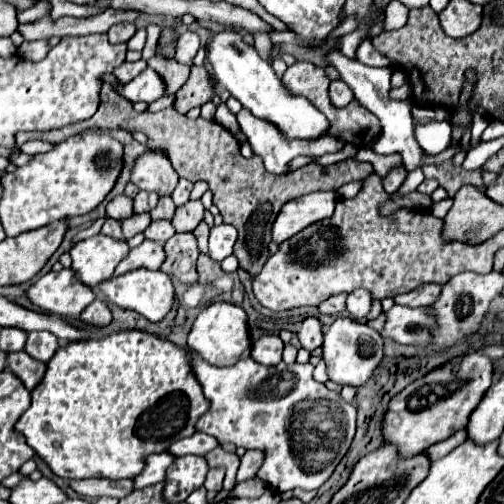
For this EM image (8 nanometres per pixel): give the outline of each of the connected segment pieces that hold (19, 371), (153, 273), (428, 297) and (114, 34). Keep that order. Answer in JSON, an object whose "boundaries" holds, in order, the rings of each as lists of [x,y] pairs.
{"boundaries":[[[[21,350],[15,354],[9,354],[9,368],[13,374],[17,374],[23,380],[27,390],[33,390],[43,380],[47,364],[31,358],[25,350]]],[[[137,268],[137,270],[131,270],[129,274],[121,274],[117,278],[111,276],[99,284],[99,290],[103,292],[103,296],[109,302],[117,304],[119,308],[135,310],[135,312],[143,314],[145,318],[149,318],[151,322],[159,322],[161,318],[165,318],[165,314],[173,306],[173,284],[171,284],[171,278],[161,270]]],[[[423,284],[407,294],[399,294],[395,296],[395,304],[405,304],[405,306],[425,306],[425,304],[433,304],[439,294],[441,294],[443,286],[441,284]]],[[[115,24],[115,26],[111,26],[109,28],[109,32],[107,32],[107,36],[109,36],[109,42],[111,44],[121,44],[121,42],[127,42],[133,34],[135,34],[135,24]]]]}

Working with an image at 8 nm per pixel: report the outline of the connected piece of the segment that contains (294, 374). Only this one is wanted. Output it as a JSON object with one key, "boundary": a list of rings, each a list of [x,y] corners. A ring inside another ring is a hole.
{"boundary":[[[193,356],[191,362],[203,394],[211,400],[211,408],[199,418],[197,430],[215,436],[221,444],[233,442],[243,448],[261,448],[265,452],[263,466],[257,476],[269,484],[275,492],[287,492],[293,488],[317,490],[333,474],[335,466],[347,454],[351,440],[355,436],[355,406],[347,404],[337,392],[329,390],[325,384],[313,380],[313,364],[285,364],[261,366],[253,358],[239,360],[233,366],[213,366],[201,356]]]}

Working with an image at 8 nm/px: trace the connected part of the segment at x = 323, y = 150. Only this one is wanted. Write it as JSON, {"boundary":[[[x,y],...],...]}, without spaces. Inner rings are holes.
{"boundary":[[[241,108],[239,112],[237,112],[237,120],[239,120],[239,126],[241,126],[241,130],[243,130],[243,134],[247,136],[247,140],[249,140],[249,144],[251,144],[251,148],[253,148],[253,152],[257,154],[257,156],[265,156],[263,158],[263,164],[265,164],[265,168],[271,172],[271,174],[285,174],[285,170],[287,170],[287,164],[295,158],[295,156],[301,156],[301,154],[305,154],[305,156],[321,156],[321,154],[327,154],[327,152],[339,152],[343,146],[345,146],[345,142],[341,142],[341,140],[337,140],[337,138],[333,138],[333,136],[323,136],[323,138],[317,138],[315,142],[313,140],[299,140],[299,138],[293,138],[293,140],[289,140],[289,138],[285,138],[281,132],[279,132],[279,128],[273,124],[273,122],[265,122],[263,118],[257,118],[257,116],[253,116],[251,112],[247,112],[245,108]]]}

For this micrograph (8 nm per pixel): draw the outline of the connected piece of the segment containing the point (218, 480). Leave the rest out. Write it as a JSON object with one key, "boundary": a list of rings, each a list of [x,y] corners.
{"boundary":[[[213,468],[213,470],[209,470],[209,474],[207,474],[207,480],[205,480],[205,488],[207,490],[221,490],[223,488],[223,470],[219,470],[219,468]]]}

